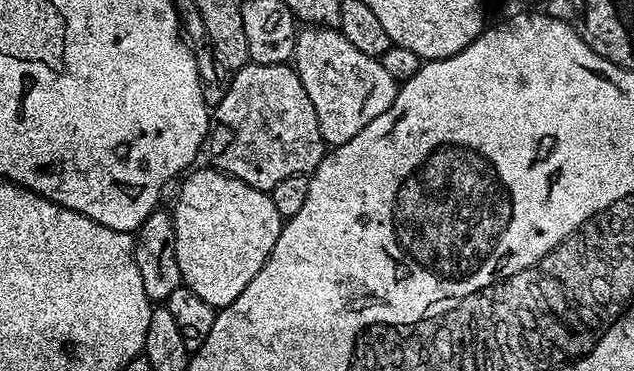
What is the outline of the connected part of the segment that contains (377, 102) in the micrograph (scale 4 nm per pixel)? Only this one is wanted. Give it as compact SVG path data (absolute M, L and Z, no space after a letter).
M305 25L298 30L295 70L307 97L311 97L311 105L315 105L319 133L330 148L351 141L379 113L387 113L397 96L399 84L383 69L380 58L355 49L336 26Z

